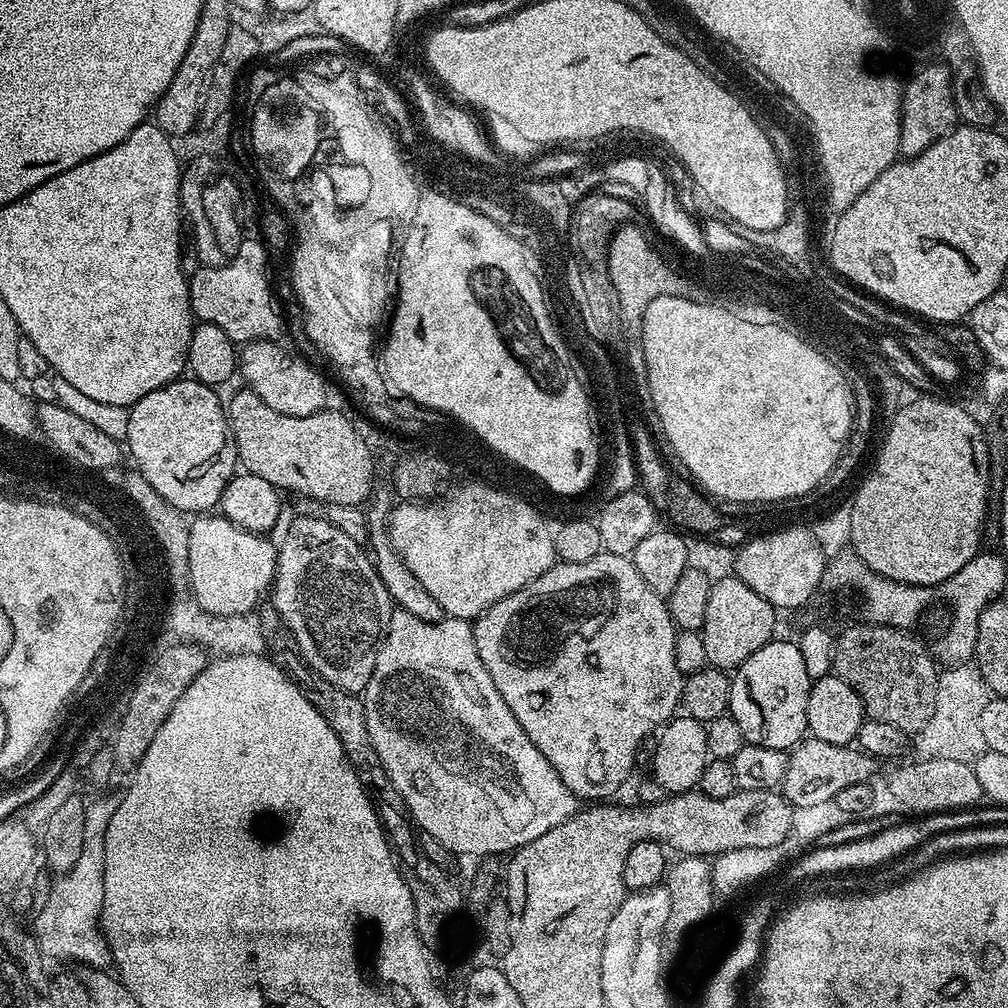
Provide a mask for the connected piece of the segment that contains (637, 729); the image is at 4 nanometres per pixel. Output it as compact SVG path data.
M600 551L597 556L590 558L590 562L556 564L550 570L546 570L546 574L534 578L534 582L530 582L522 590L494 602L490 610L483 612L474 621L472 633L474 642L478 646L478 658L482 658L482 666L486 666L490 678L494 678L494 686L498 686L498 694L506 698L506 706L514 710L514 718L518 718L518 726L526 730L530 742L538 746L546 762L554 766L554 770L560 775L565 786L581 801L596 802L601 798L611 797L608 796L611 792L618 791L627 782L628 775L636 764L636 751L639 750L644 735L652 727L655 729L661 721L667 722L673 719L674 713L681 707L680 695L684 689L685 675L678 670L678 664L675 662L678 629L672 623L665 597L654 594L654 590L650 590L650 586L642 582L642 574L638 574L638 570L627 556Z

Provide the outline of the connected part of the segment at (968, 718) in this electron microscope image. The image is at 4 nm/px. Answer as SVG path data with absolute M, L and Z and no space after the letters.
M960 662L939 673L936 709L926 722L926 726L918 733L921 757L954 758L954 762L972 764L980 755L988 751L986 738L982 738L982 710L990 706L994 698L990 686L986 686L986 678L982 678L980 669L968 662Z

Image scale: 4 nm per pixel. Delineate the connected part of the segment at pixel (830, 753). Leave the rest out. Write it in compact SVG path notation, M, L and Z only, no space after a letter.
M805 738L791 749L788 758L788 769L785 776L788 781L783 783L785 795L797 804L816 804L816 801L828 799L836 789L842 786L869 783L876 772L878 761L868 756L859 747L846 744L831 744L815 738Z

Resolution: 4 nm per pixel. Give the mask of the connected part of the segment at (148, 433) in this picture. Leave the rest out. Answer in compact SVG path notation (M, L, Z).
M177 378L131 405L126 452L132 455L131 463L135 471L140 472L146 482L150 482L150 486L169 509L176 509L183 514L204 514L219 505L226 486L237 475L236 444L228 428L225 401L220 401L216 393L219 391L213 385L203 384L201 380L184 379Z

